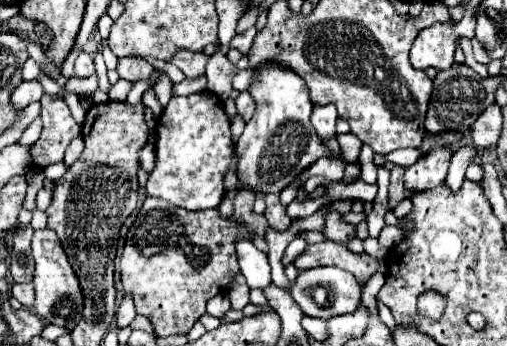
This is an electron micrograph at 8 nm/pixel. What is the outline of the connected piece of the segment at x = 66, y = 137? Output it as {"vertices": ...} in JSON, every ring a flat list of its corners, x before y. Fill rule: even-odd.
{"vertices":[[43,95,41,105,43,133,31,149,33,165,39,169,63,161,65,149,81,131,81,125,71,117,67,103,57,95]]}

